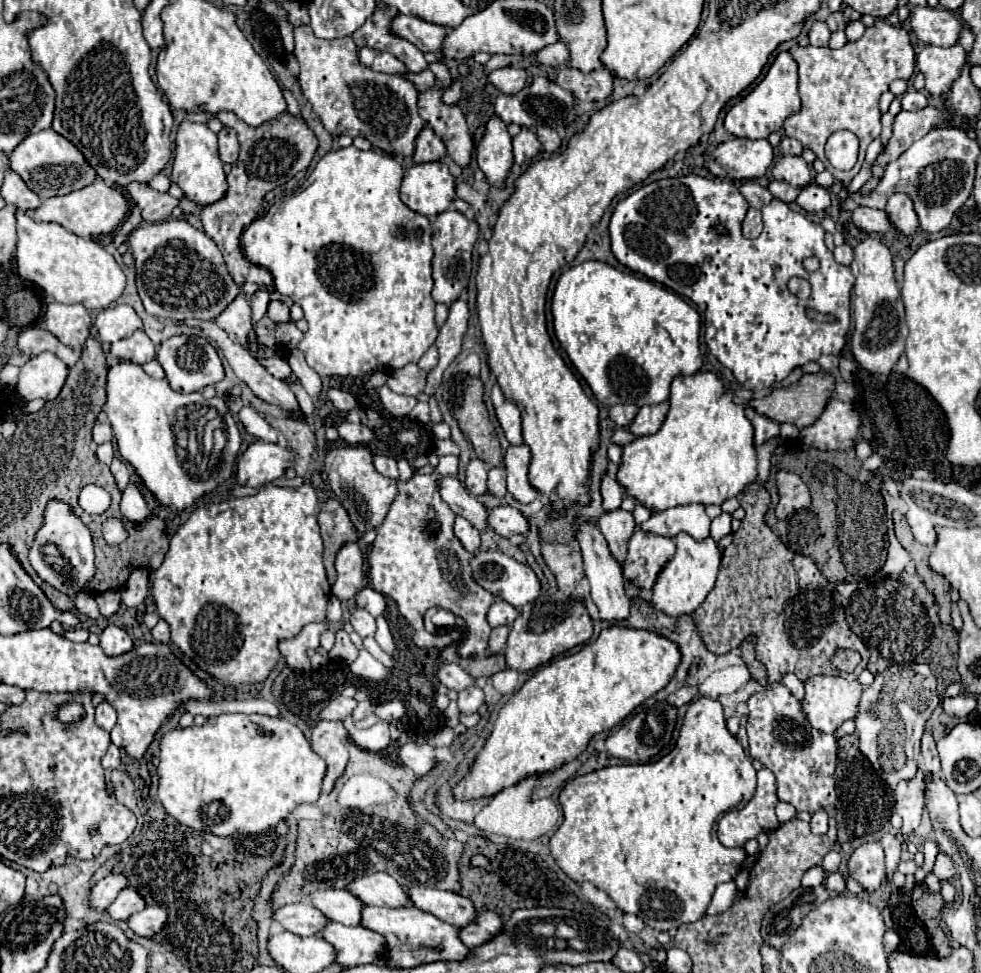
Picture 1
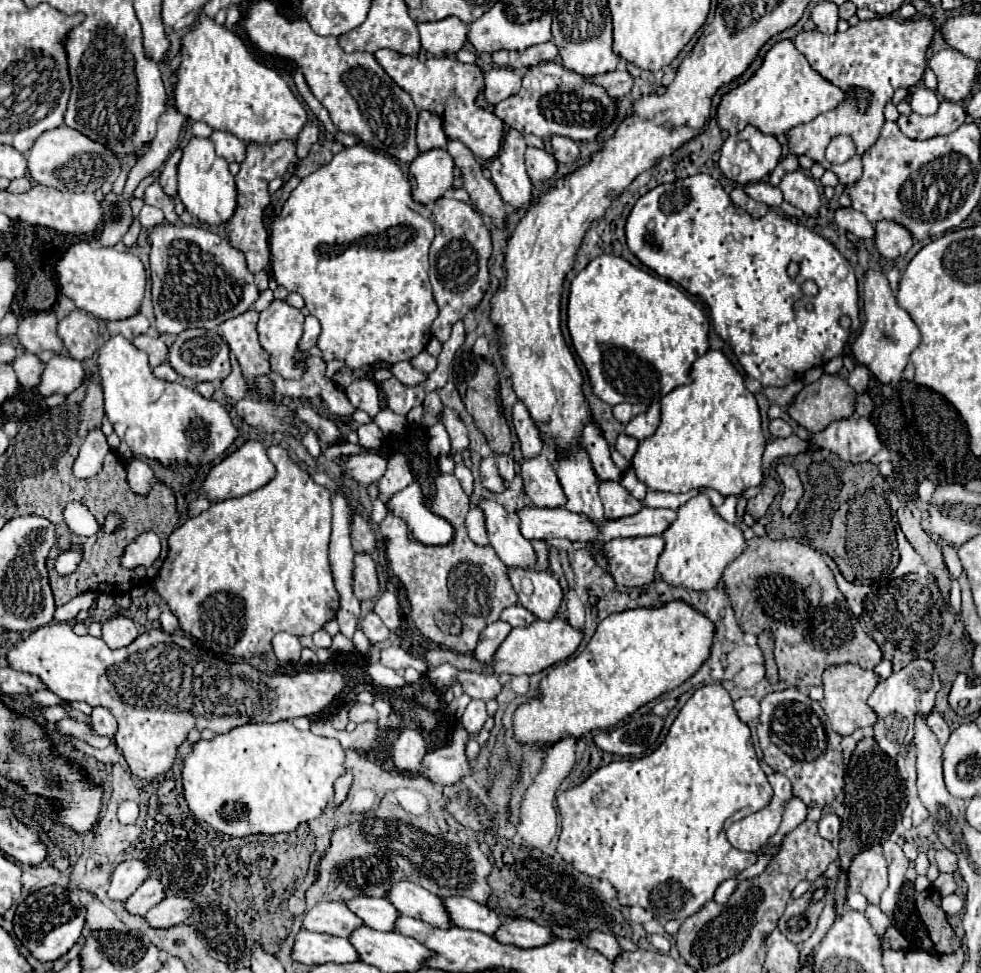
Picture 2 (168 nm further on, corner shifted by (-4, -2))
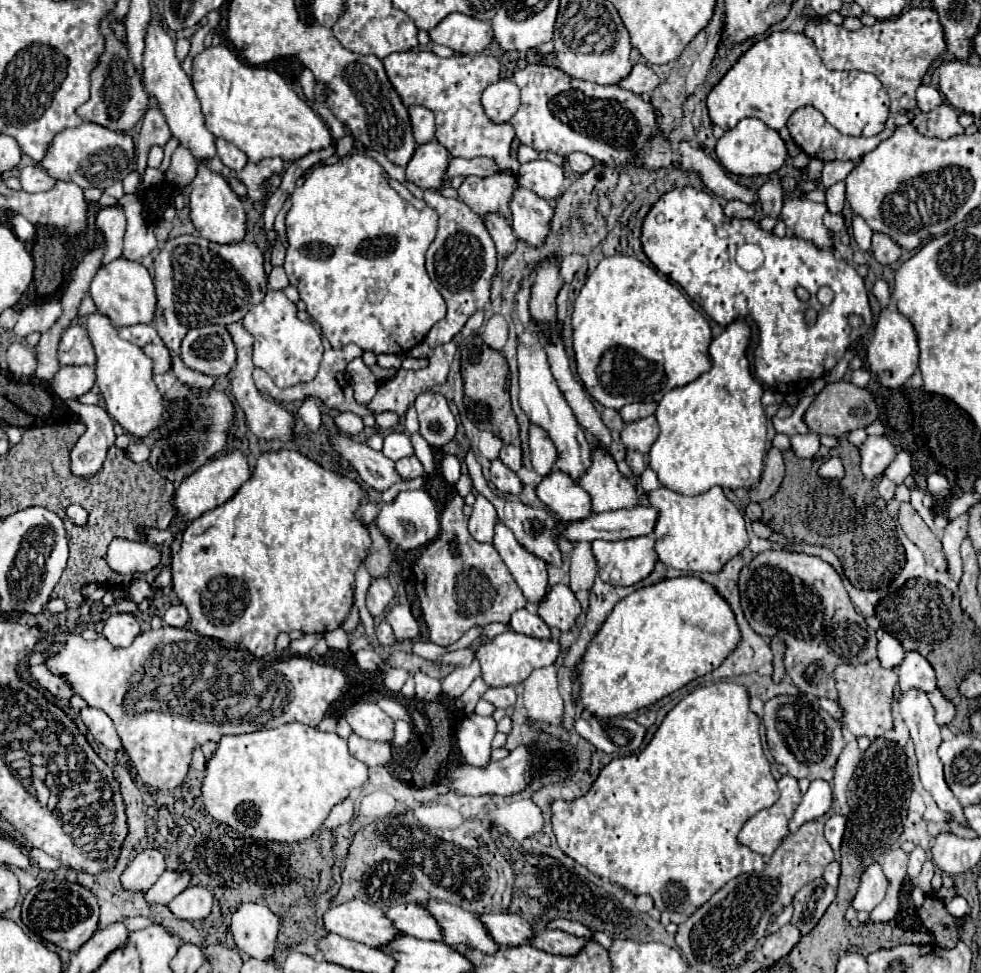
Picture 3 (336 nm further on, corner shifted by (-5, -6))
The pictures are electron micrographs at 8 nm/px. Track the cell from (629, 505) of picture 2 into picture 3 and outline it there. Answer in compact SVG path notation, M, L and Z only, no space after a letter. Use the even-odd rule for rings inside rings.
M593 449L593 463L587 475L579 479L579 485L591 495L595 513L633 509L637 505L635 485L617 471L613 457L601 449Z

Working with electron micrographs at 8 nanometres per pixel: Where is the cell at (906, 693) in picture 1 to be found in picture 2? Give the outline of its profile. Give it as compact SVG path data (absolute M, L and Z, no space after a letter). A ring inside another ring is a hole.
M914 659L900 671L894 671L888 679L880 679L874 693L868 699L868 705L876 711L878 723L874 725L874 739L884 753L896 757L908 747L914 737L914 711L920 709L922 713L930 713L934 709L934 699L940 689L938 675L930 661Z

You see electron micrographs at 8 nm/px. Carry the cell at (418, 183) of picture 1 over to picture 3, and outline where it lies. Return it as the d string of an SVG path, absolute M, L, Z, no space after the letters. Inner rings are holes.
M431 141L419 145L407 165L407 181L415 183L419 189L437 191L443 187L447 167L449 167L449 155L441 143Z

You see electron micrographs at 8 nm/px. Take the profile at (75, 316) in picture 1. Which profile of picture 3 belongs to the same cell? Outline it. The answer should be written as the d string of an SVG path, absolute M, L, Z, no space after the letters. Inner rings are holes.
M77 323L63 331L59 341L59 363L95 367L95 351L93 351L89 333L83 325Z

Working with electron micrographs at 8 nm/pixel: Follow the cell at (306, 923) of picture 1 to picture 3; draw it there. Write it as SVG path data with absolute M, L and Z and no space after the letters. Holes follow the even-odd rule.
M347 901L323 913L323 927L345 939L365 943L369 947L391 941L397 931L383 915L383 909L363 901Z

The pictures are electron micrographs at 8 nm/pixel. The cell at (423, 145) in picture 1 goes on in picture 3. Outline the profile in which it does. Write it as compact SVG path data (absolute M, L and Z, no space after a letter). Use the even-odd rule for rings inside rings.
M411 107L409 115L411 115L413 135L415 135L417 145L429 143L435 137L435 131L437 131L437 123L435 123L433 113L425 107Z

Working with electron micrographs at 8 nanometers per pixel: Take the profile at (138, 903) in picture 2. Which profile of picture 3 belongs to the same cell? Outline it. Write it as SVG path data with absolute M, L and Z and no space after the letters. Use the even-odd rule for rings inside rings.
M165 871L157 883L145 891L145 901L149 905L169 905L183 889L189 885L189 873Z

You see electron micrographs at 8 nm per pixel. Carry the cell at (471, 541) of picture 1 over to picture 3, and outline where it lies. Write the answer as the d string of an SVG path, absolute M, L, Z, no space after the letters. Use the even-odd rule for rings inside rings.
M481 493L473 505L473 513L469 517L469 533L479 543L493 543L493 527L497 523L497 513L491 501L487 501Z

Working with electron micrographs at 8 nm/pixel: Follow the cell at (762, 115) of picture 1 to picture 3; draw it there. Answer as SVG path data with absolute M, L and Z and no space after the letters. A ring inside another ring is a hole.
M793 31L771 33L767 39L757 41L707 97L713 125L725 131L733 129L745 117L757 117L771 129L781 131L787 119L805 105L821 111L841 133L855 137L877 135L889 113L887 91L875 75L825 69L811 39Z

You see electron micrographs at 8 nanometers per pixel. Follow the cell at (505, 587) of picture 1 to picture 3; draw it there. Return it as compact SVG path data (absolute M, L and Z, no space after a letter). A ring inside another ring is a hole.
M553 585L537 603L537 615L559 631L569 631L579 615L579 601L567 585Z

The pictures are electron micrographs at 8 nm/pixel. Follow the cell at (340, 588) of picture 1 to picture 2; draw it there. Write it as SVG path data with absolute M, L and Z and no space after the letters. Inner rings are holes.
M356 553L354 557L354 593L360 601L374 599L380 593L380 583L376 575L376 563L366 553Z

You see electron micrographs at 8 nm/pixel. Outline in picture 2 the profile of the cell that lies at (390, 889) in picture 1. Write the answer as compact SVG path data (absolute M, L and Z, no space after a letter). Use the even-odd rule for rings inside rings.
M400 881L396 885L392 885L392 889L386 895L394 907L408 917L426 921L434 927L454 927L454 923L450 923L450 915L446 915L446 907L442 907L442 899L430 891L426 891L424 887L418 887L416 883L410 881Z

